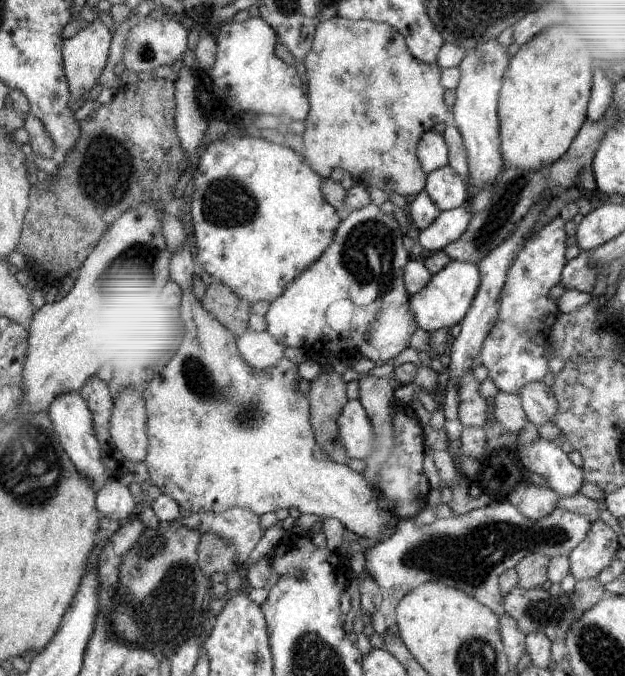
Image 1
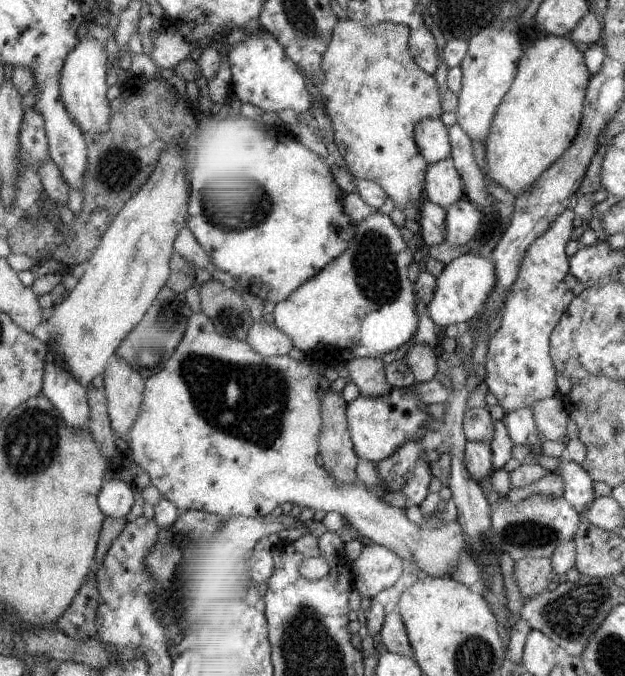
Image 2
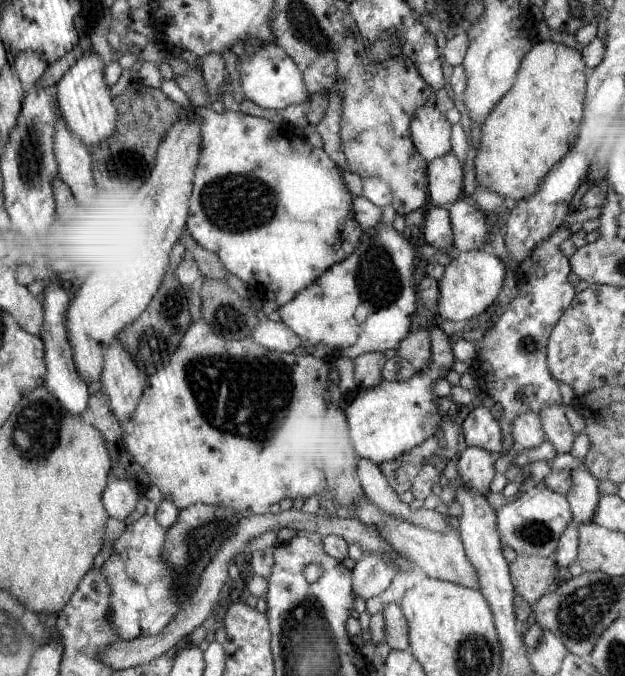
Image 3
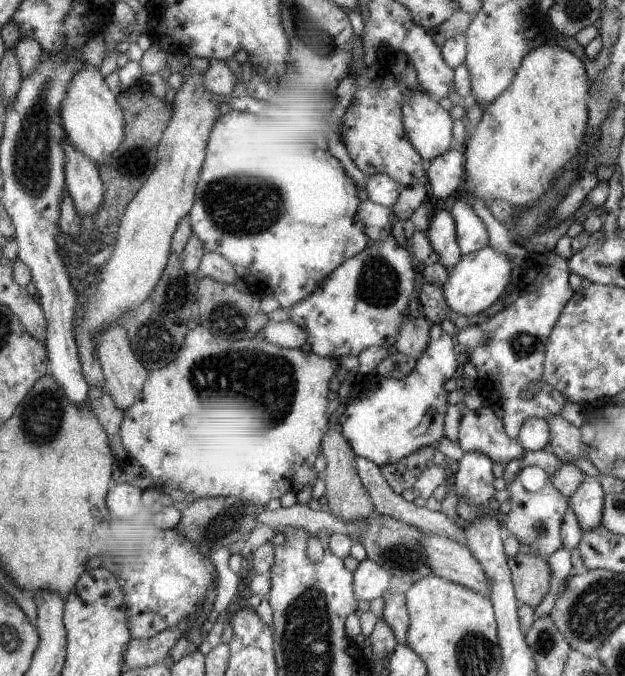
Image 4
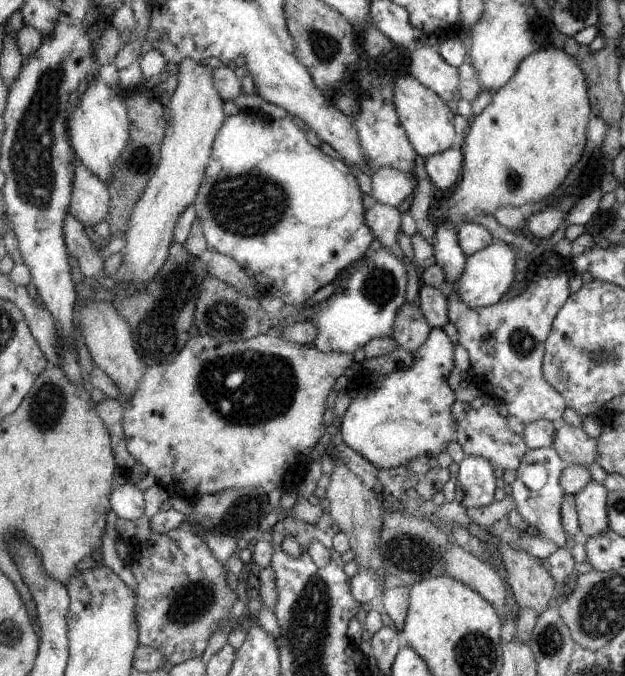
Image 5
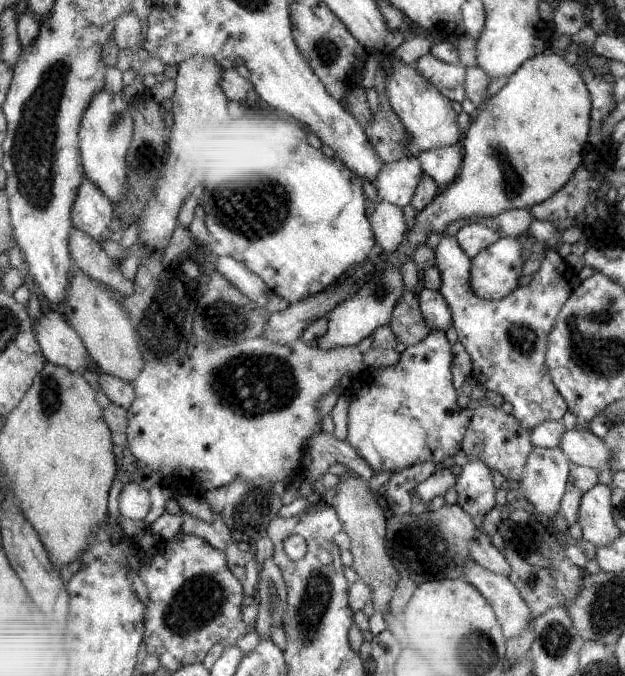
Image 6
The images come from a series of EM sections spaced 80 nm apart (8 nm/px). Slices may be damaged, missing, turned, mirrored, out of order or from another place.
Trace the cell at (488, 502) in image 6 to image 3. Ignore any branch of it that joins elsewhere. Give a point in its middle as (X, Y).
(476, 467)

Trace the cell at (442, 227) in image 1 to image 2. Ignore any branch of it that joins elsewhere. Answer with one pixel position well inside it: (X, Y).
(463, 223)

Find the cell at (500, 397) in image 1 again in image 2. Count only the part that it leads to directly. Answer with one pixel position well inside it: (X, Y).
(519, 425)

